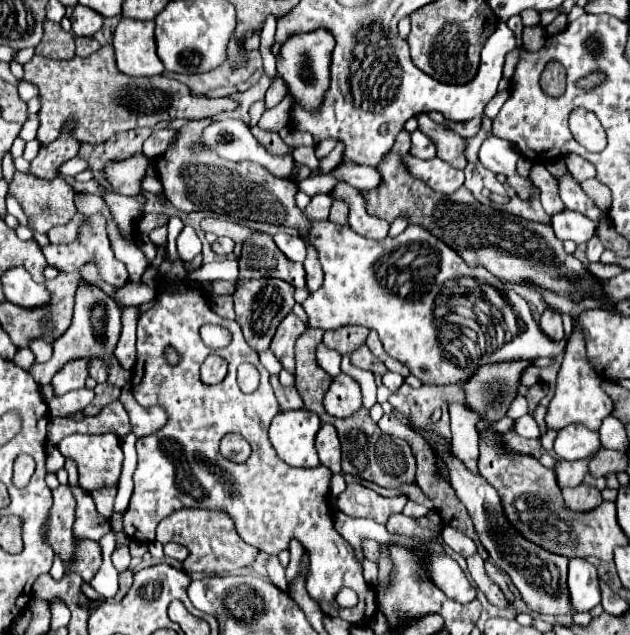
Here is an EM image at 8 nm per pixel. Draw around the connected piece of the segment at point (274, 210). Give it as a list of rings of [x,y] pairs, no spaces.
[[[199,119],[191,121],[185,127],[179,129],[179,143],[167,151],[167,155],[161,155],[157,159],[157,171],[159,179],[165,187],[165,197],[169,203],[173,203],[179,211],[213,211],[221,215],[229,215],[233,219],[249,219],[249,221],[261,221],[271,225],[285,225],[299,231],[301,239],[307,245],[307,259],[305,259],[305,271],[307,271],[307,289],[317,291],[323,283],[323,271],[319,265],[319,257],[315,247],[309,243],[309,219],[305,213],[295,205],[295,195],[299,191],[297,183],[293,179],[281,179],[271,175],[265,167],[255,165],[251,161],[231,163],[225,159],[219,159],[213,151],[199,151],[191,153],[189,145],[195,143],[199,137],[199,131],[211,123],[211,119]]]

